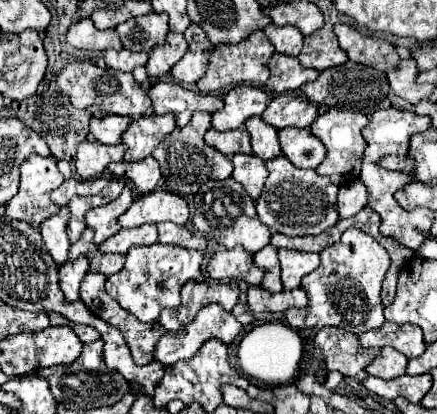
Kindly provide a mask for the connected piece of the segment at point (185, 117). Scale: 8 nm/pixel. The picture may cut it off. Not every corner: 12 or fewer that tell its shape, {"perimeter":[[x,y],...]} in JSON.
{"perimeter":[[174,82],[150,88],[156,114],[176,114],[188,126],[194,112],[222,108],[214,94],[196,94]]}

